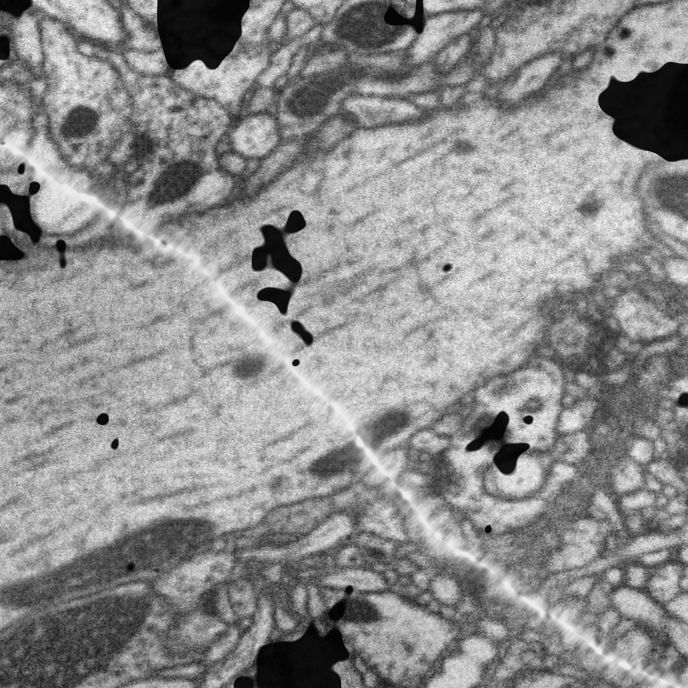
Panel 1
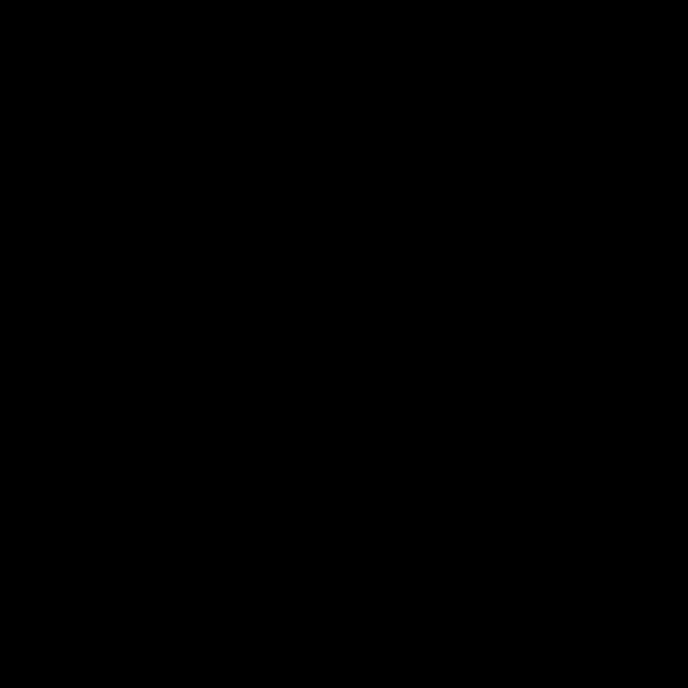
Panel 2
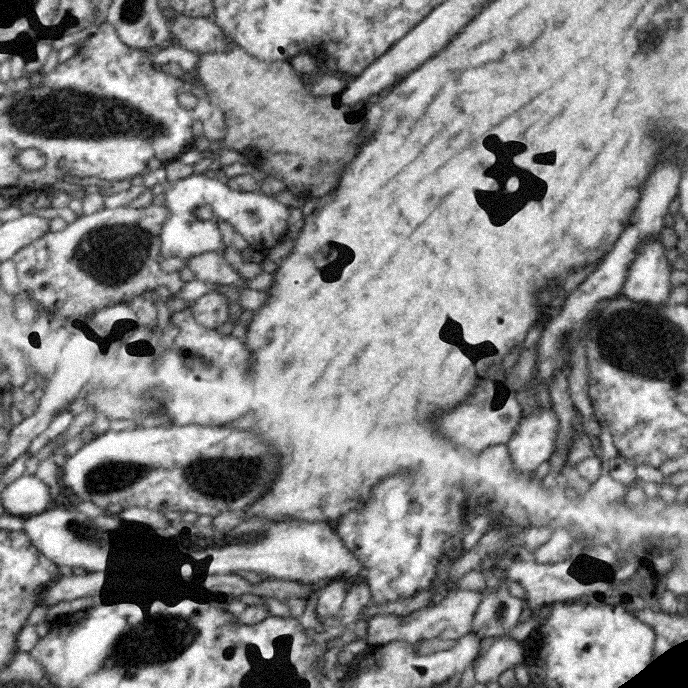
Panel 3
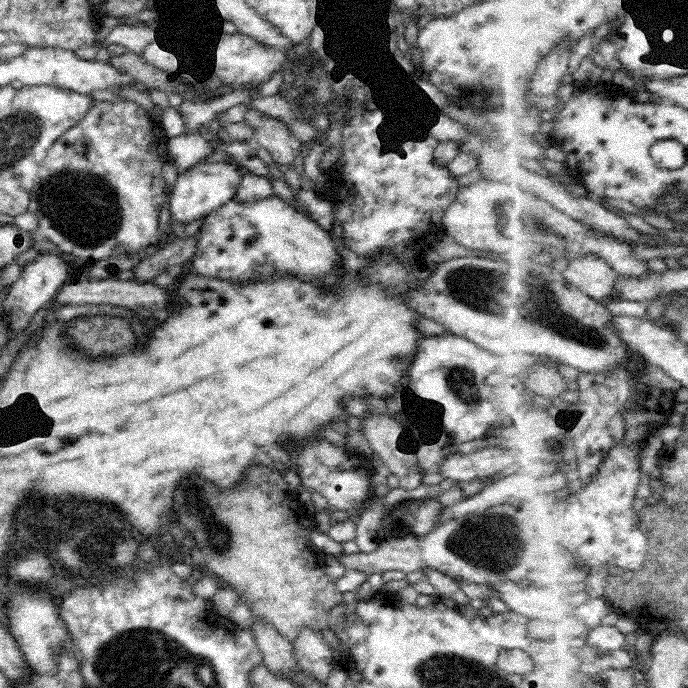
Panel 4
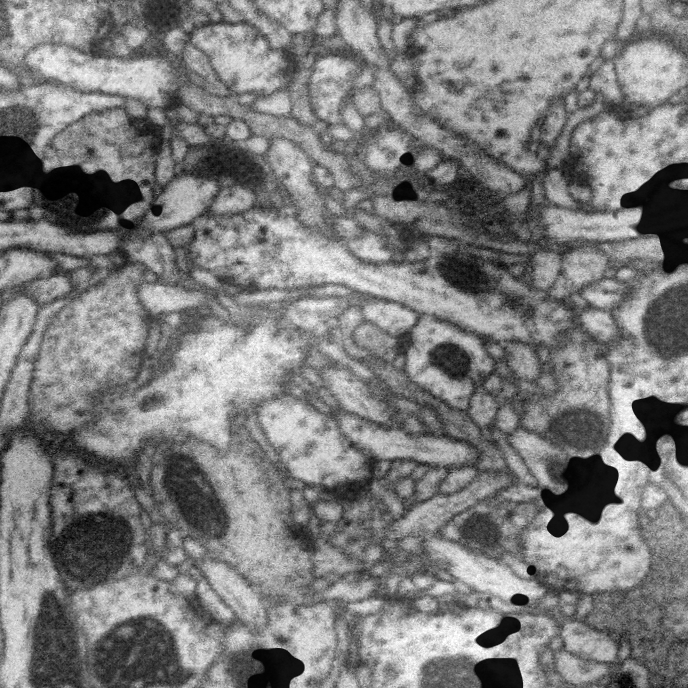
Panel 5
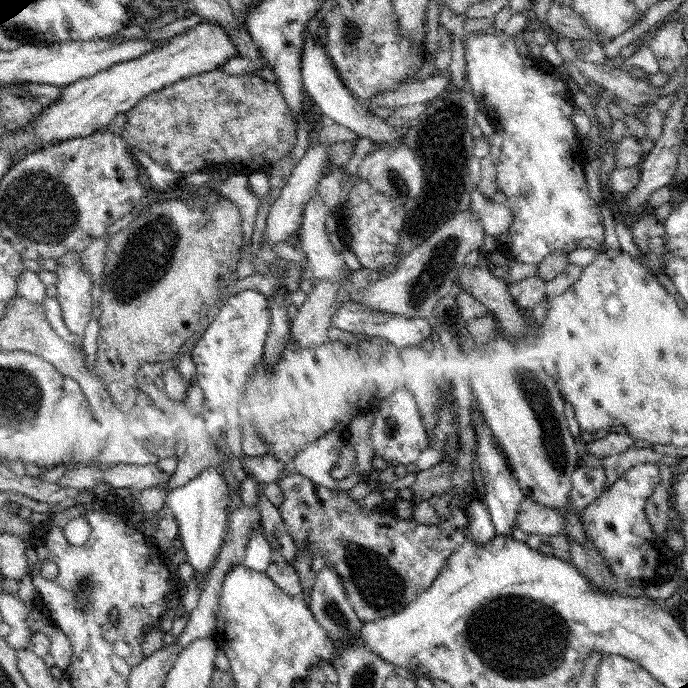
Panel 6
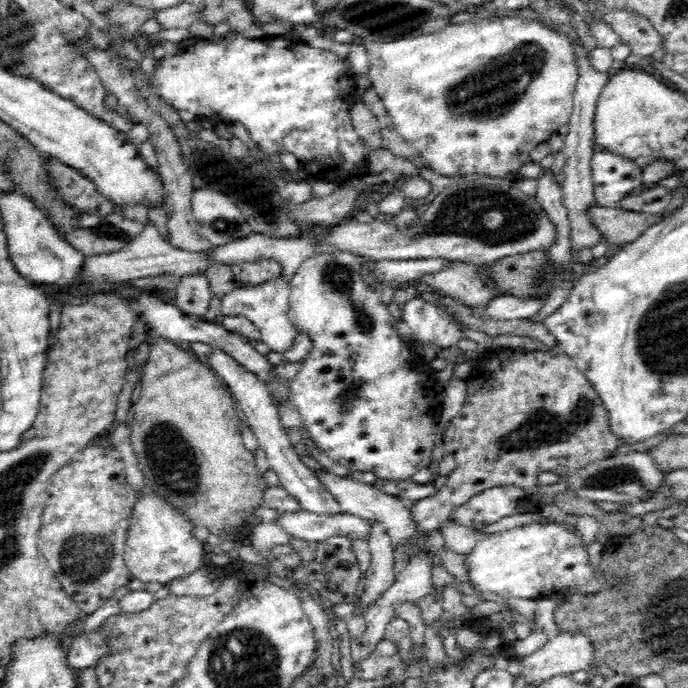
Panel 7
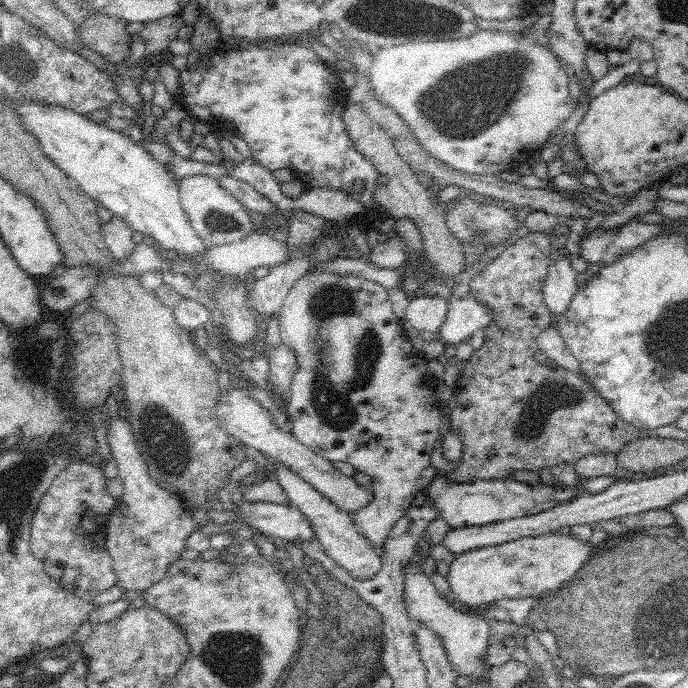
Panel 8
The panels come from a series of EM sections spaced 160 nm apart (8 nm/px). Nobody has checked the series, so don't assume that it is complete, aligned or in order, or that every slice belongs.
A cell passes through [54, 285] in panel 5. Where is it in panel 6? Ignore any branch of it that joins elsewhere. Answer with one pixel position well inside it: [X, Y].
[209, 1]

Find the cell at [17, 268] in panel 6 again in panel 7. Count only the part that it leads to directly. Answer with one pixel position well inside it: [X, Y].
[84, 654]

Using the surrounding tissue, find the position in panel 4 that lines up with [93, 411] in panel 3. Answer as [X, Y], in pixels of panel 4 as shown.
[599, 409]

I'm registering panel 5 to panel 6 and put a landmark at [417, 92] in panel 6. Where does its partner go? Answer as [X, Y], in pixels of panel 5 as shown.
[151, 161]

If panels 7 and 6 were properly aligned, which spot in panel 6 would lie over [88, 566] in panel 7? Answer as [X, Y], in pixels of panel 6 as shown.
[25, 212]

